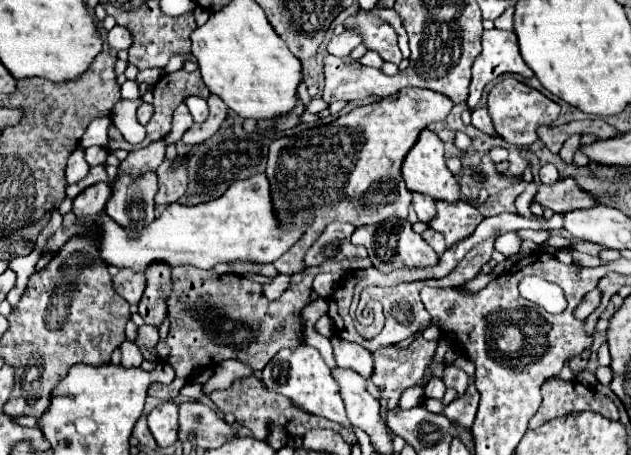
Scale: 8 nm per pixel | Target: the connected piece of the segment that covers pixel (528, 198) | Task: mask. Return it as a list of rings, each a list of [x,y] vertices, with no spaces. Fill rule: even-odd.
[[[531,181],[528,184],[528,188],[514,200],[514,204],[516,204],[516,210],[518,210],[518,214],[520,216],[524,216],[524,218],[534,218],[534,220],[542,222],[545,218],[543,216],[534,216],[532,214],[532,210],[530,210],[530,202],[532,202],[532,198],[534,198],[534,194],[537,192],[537,185],[534,181]]]

